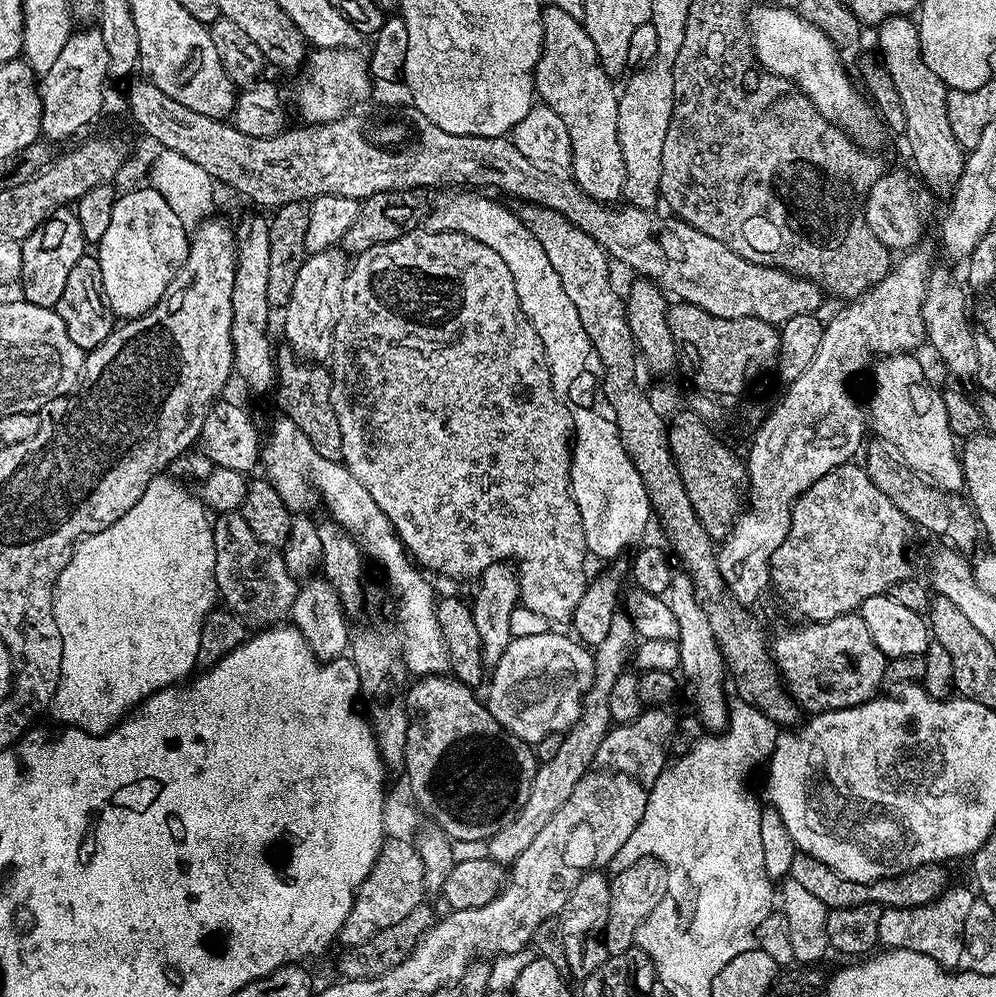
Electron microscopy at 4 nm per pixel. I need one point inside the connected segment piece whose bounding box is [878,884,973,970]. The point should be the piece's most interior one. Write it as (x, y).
(937, 929)

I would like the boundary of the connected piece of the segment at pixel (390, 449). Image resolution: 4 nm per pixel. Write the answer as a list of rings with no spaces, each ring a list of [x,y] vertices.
[[[427,230],[402,234],[402,238],[394,238],[394,242],[370,246],[370,250],[359,253],[351,261],[342,286],[342,314],[334,330],[330,371],[330,402],[334,406],[334,414],[338,414],[338,430],[342,430],[342,462],[350,474],[366,486],[370,498],[378,502],[378,510],[386,514],[392,528],[400,535],[409,557],[421,569],[449,576],[452,580],[468,580],[471,576],[472,579],[479,578],[488,566],[515,562],[518,565],[522,607],[534,610],[534,614],[542,614],[542,618],[549,622],[571,621],[590,583],[590,576],[584,573],[584,559],[590,556],[586,534],[570,490],[574,439],[572,414],[569,405],[564,405],[560,401],[563,399],[554,390],[542,338],[538,338],[534,326],[526,318],[518,302],[518,290],[514,290],[514,274],[510,274],[510,266],[502,262],[499,254],[494,254],[490,246],[482,246],[482,242],[461,232]]]

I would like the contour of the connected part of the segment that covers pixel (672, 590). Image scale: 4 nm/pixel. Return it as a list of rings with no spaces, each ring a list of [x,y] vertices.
[[[680,570],[673,574],[666,599],[670,606],[670,614],[674,614],[680,646],[680,668],[688,679],[689,690],[692,691],[692,704],[696,707],[697,716],[695,719],[705,729],[723,730],[728,727],[729,706],[729,701],[724,700],[724,680],[726,684],[724,655],[721,654],[718,642],[714,638],[714,630],[710,630],[710,618],[704,605],[696,597],[696,587],[687,572]]]

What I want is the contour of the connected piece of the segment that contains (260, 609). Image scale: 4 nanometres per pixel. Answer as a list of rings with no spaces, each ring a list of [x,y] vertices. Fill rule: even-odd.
[[[239,511],[217,515],[212,537],[216,547],[216,590],[227,611],[234,613],[245,626],[264,626],[283,612],[284,615],[291,613],[298,587],[297,577],[288,572],[284,557],[277,549],[254,538],[254,530],[246,526]]]

